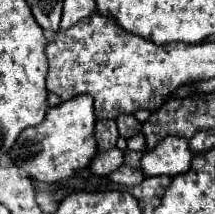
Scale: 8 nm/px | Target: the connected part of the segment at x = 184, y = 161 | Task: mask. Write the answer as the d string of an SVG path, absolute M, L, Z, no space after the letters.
M165 137L151 151L145 151L141 157L141 171L147 177L169 175L175 177L189 169L193 153L181 137Z

